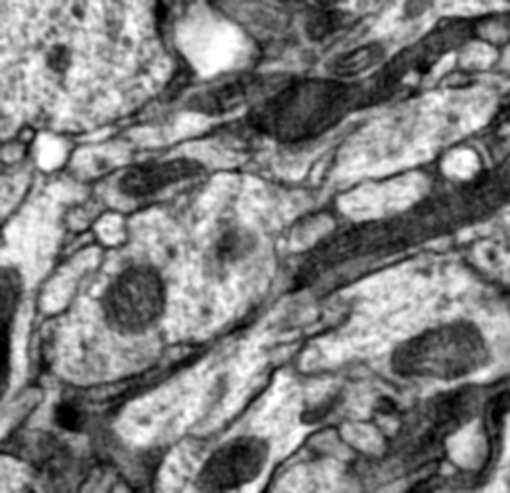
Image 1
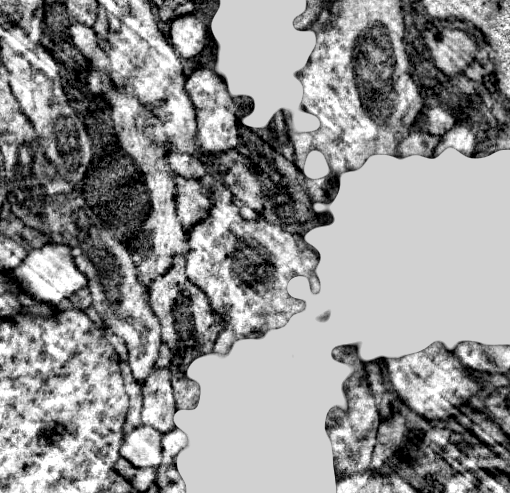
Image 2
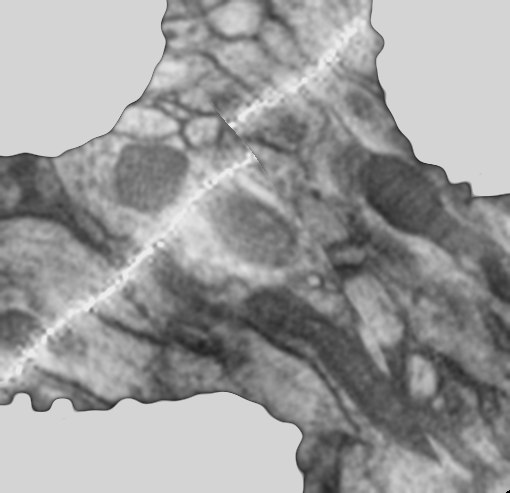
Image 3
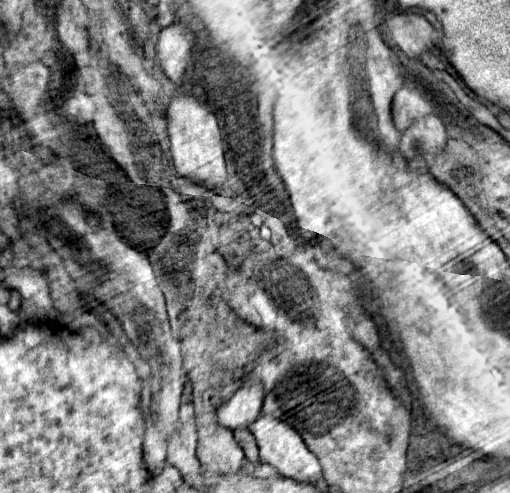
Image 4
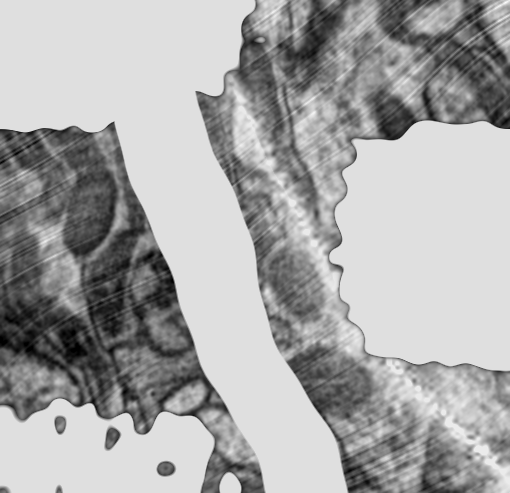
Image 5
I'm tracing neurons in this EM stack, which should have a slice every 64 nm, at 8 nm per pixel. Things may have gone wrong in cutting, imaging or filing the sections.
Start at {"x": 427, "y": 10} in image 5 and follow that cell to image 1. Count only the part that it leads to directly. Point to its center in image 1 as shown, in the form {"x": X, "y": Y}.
{"x": 468, "y": 451}

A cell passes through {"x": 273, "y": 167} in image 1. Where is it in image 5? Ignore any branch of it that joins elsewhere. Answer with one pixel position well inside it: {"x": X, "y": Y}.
{"x": 262, "y": 229}

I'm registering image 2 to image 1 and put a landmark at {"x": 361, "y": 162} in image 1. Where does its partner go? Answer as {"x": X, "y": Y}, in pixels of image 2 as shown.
{"x": 174, "y": 126}

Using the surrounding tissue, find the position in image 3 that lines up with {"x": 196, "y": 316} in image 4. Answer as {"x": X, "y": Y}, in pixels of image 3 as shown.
{"x": 309, "y": 127}

